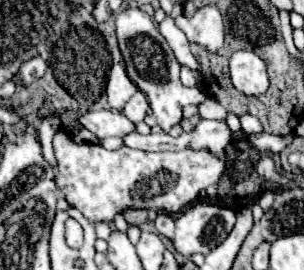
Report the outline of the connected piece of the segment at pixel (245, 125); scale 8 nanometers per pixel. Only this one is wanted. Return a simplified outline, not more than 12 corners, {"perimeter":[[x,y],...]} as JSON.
{"perimeter":[[240,116],[242,130],[246,134],[262,134],[258,118]]}

